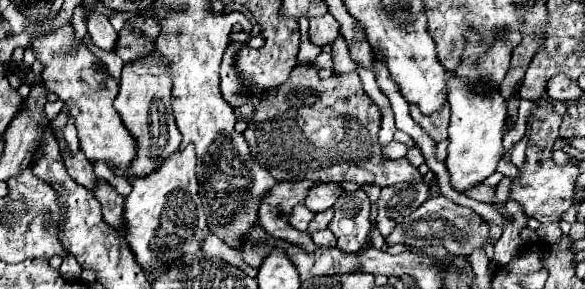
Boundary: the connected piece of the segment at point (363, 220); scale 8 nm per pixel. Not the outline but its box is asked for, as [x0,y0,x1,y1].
[328,188,370,252]

